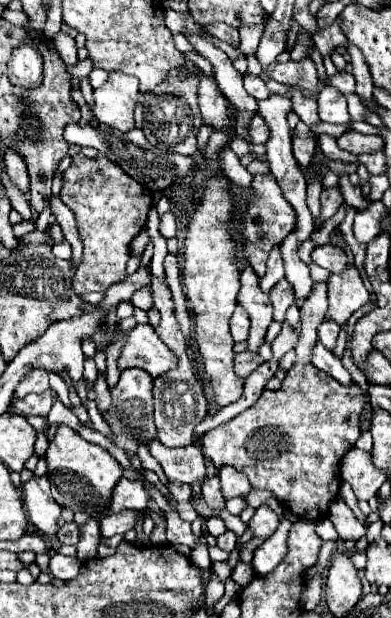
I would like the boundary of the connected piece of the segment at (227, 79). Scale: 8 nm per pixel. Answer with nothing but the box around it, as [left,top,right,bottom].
[186,33,256,139]

